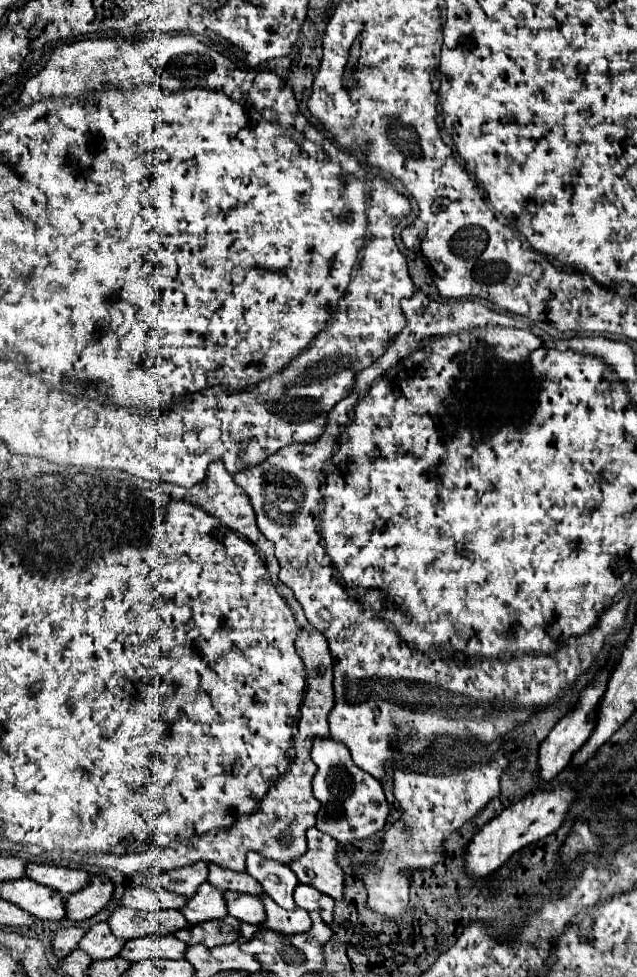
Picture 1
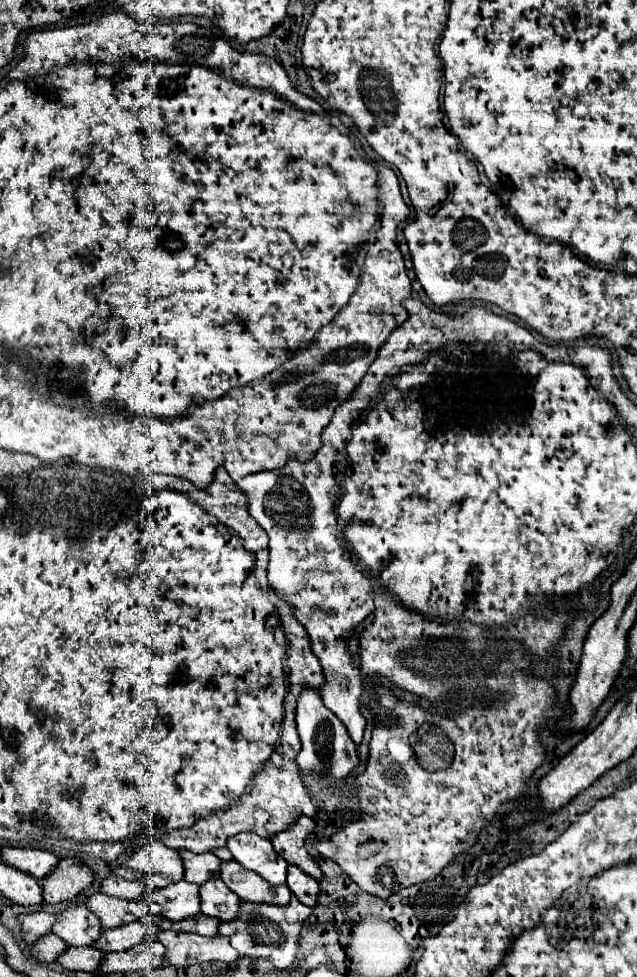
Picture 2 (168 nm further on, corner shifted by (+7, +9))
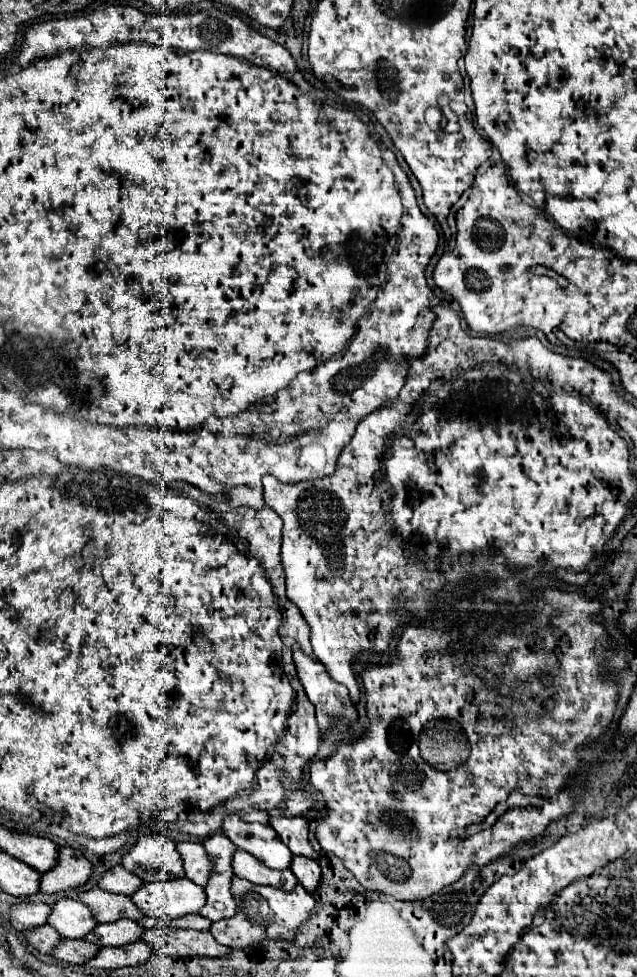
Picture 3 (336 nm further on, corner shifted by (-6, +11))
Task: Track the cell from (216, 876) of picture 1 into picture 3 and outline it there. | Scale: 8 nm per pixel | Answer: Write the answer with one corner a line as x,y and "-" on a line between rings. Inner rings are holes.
179,842
177,850
183,858
185,876
195,884
205,886
211,874
211,860
203,850
203,846
199,842

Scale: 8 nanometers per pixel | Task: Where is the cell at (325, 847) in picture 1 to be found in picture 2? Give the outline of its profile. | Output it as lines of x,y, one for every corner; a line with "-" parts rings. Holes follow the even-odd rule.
300,816
298,822
280,832
278,836
272,836
272,844
274,844
274,850
284,858
288,860
288,864
292,866
298,866
302,872
306,872
308,876
312,876
314,880
322,880
322,870
318,866
318,862
308,854
306,850
306,836
312,834
316,830
316,822
312,818
306,818
306,816

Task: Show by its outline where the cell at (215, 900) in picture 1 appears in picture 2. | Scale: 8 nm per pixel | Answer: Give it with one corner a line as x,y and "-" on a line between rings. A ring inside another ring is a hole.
180,880
176,884
170,884
166,888
150,890
146,896
142,896
142,902
156,902
162,906
162,916
168,920
184,920
186,916
200,914
200,892
198,884
190,884
186,880

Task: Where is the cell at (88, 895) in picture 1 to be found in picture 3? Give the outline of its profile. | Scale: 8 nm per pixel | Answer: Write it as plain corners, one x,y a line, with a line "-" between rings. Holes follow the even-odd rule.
67,846
59,848
57,866
53,866
53,870
49,870
41,876
39,890
45,894
53,894
59,890
81,886
91,876
91,870
93,870
93,866
81,854
81,850
67,848

